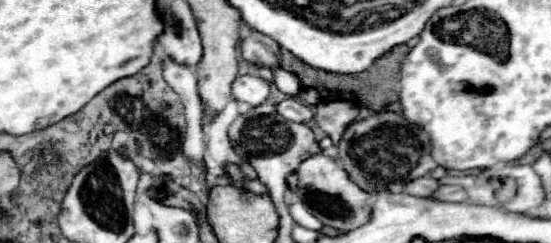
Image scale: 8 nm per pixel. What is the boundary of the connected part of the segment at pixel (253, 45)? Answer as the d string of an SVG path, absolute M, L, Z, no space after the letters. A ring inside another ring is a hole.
M252 30L244 40L242 40L242 56L250 64L262 64L266 68L278 64L280 56L280 46L272 42L272 38Z

